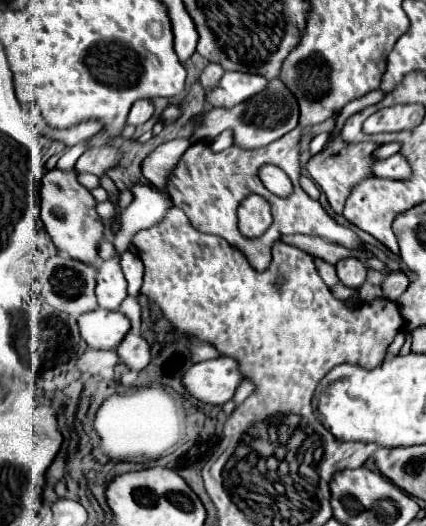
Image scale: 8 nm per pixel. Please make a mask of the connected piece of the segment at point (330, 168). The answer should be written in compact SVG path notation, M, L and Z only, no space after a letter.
M331 133L327 143L323 145L323 149L319 153L315 153L309 161L307 161L307 171L311 175L311 179L325 191L329 205L333 207L335 213L343 213L343 203L347 199L347 193L351 189L351 185L359 183L365 177L373 175L373 165L377 163L375 151L379 149L377 143L373 141L363 141L363 143L347 143L341 133Z

